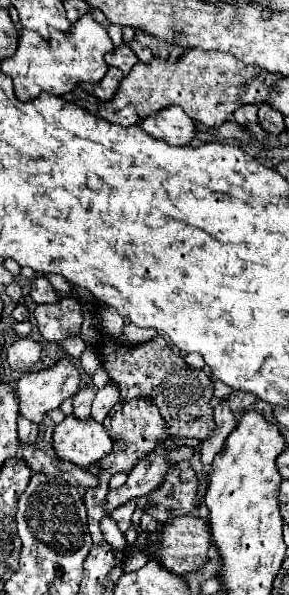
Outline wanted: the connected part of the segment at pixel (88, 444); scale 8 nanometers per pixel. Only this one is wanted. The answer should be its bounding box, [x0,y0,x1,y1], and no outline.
[53,415,113,467]

